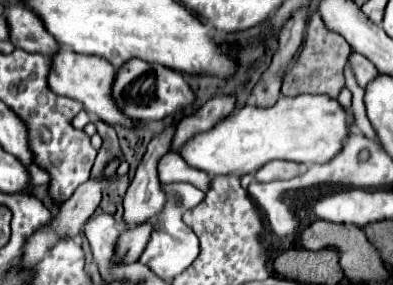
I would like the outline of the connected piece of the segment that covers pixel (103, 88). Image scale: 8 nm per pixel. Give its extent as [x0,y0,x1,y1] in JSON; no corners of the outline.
[49,47,135,125]

